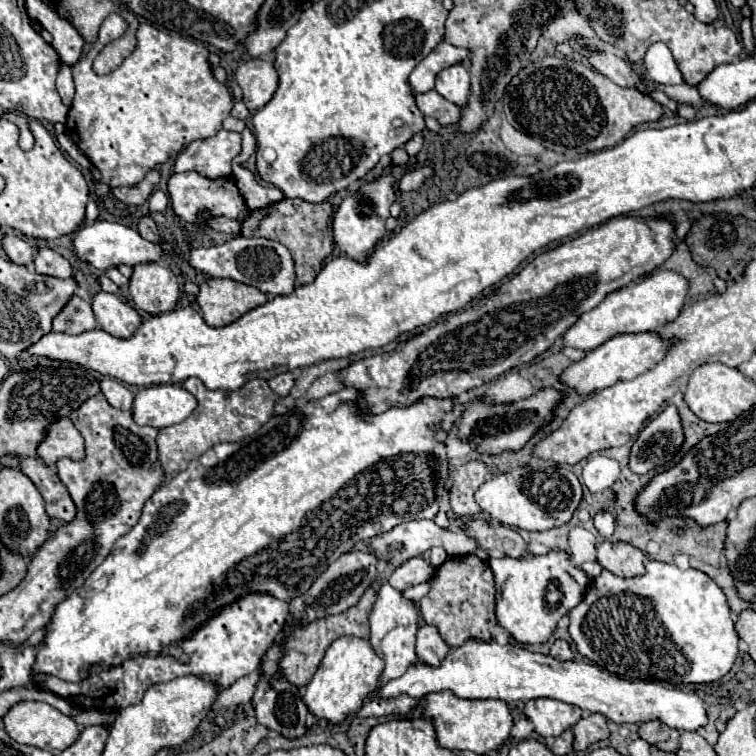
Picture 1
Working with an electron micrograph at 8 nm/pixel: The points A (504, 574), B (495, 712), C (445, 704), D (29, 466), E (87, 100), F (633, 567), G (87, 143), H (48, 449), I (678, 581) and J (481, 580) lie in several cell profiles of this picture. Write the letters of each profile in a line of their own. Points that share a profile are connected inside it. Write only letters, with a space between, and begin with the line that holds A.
A
B C
D
E G
F
H
I
J

